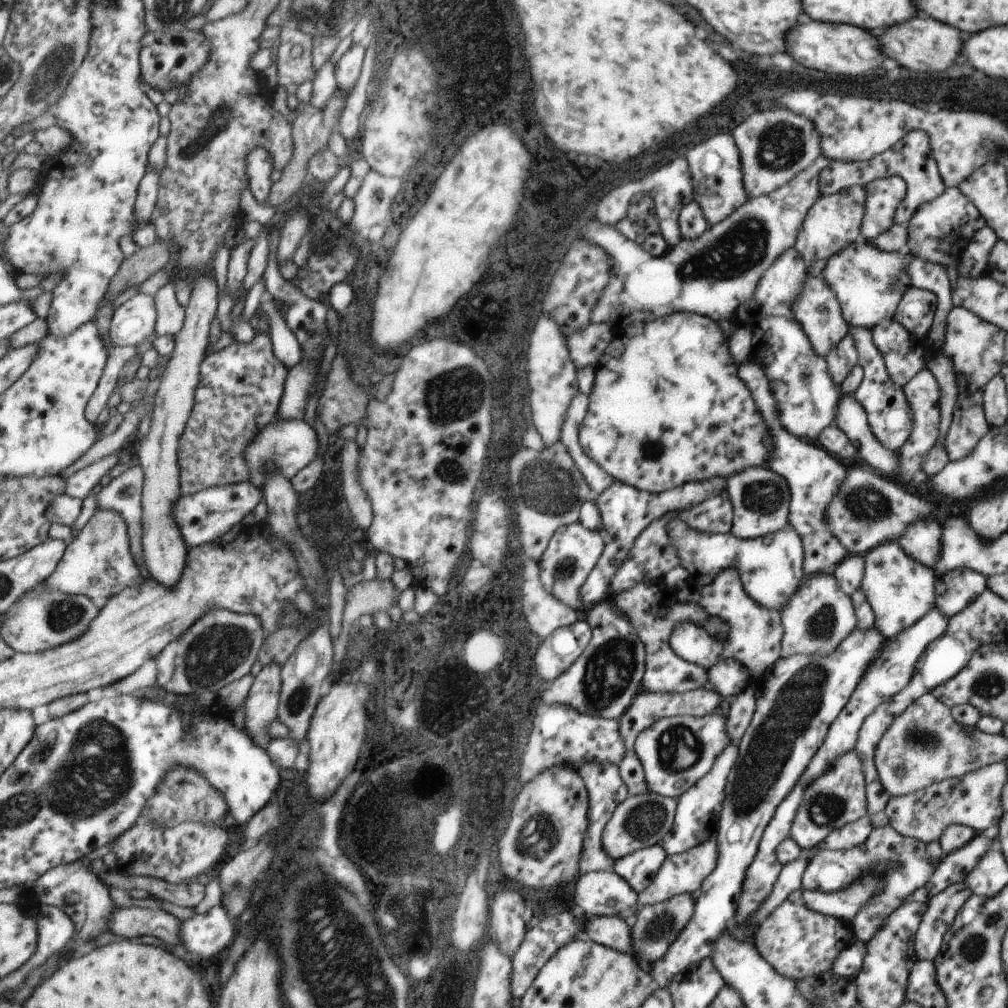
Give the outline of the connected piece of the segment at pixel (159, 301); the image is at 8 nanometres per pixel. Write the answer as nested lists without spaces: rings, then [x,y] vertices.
[[[175,284],[163,286],[155,296],[157,306],[157,322],[155,322],[155,336],[173,336],[177,338],[185,328],[187,308],[179,306],[175,298]]]

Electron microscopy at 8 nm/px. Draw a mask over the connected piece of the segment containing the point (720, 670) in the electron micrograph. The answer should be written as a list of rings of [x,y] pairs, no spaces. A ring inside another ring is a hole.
[[[721,660],[715,666],[711,666],[707,670],[709,682],[713,686],[713,690],[717,694],[723,696],[723,700],[735,698],[737,694],[741,694],[751,680],[751,672],[737,660]]]

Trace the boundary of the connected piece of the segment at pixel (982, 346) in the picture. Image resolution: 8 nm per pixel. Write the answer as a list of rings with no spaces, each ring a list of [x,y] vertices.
[[[955,308],[947,314],[947,338],[941,348],[951,360],[955,368],[955,380],[957,380],[957,406],[953,410],[953,422],[945,438],[945,448],[949,454],[949,462],[965,460],[965,456],[979,444],[981,438],[989,432],[989,422],[985,420],[983,410],[983,388],[985,384],[1001,372],[1001,364],[1005,358],[1005,338],[1007,332],[997,328],[995,324],[989,324],[981,320],[975,312],[967,308]]]

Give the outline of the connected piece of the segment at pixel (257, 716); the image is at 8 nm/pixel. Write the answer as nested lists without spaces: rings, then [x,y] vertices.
[[[271,664],[259,678],[255,678],[253,690],[245,704],[245,728],[263,750],[267,750],[273,742],[269,728],[279,720],[281,692],[283,668],[281,664]]]

